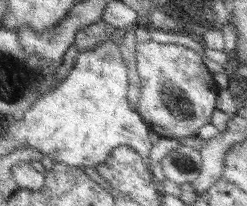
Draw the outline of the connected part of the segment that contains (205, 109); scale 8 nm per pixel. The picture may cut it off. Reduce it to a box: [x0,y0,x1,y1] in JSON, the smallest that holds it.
[135,39,220,140]

